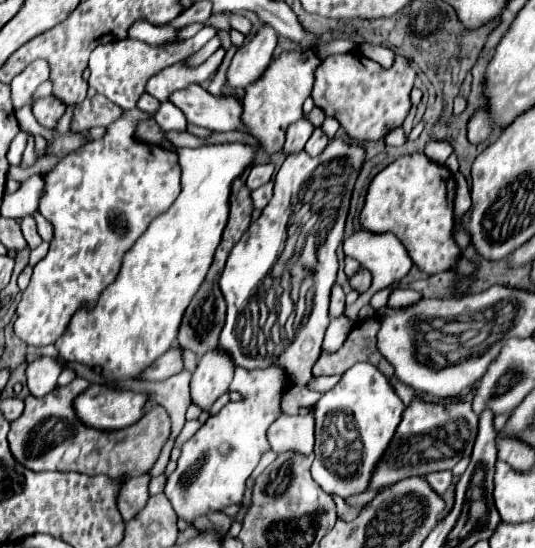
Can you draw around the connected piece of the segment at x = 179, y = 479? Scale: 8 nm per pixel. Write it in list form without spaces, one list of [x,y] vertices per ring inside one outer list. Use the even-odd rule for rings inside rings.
[[[275,365],[251,371],[241,367],[235,369],[229,391],[239,391],[243,401],[229,401],[229,405],[225,405],[217,415],[211,415],[207,423],[183,445],[177,469],[167,477],[163,493],[179,517],[191,523],[199,515],[241,503],[247,477],[253,473],[261,455],[269,451],[265,433],[269,425],[281,415],[281,395],[289,385],[287,373]]]

